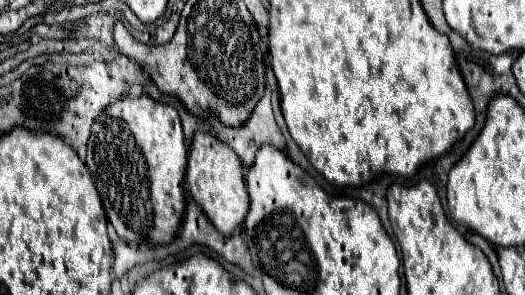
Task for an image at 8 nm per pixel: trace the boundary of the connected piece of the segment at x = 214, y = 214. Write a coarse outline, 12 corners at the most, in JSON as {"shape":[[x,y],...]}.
{"shape":[[213,132],[187,160],[193,200],[221,234],[245,220],[243,164]]}

